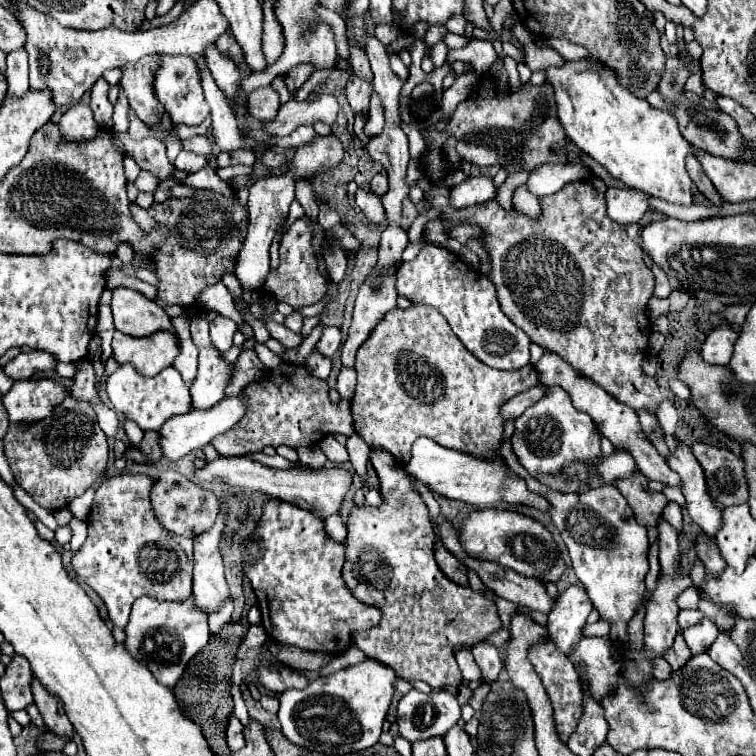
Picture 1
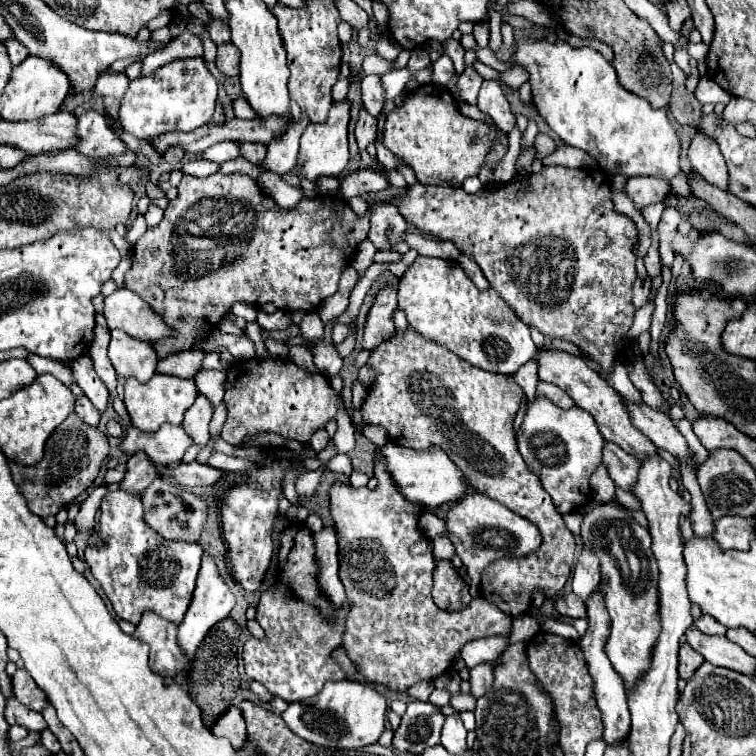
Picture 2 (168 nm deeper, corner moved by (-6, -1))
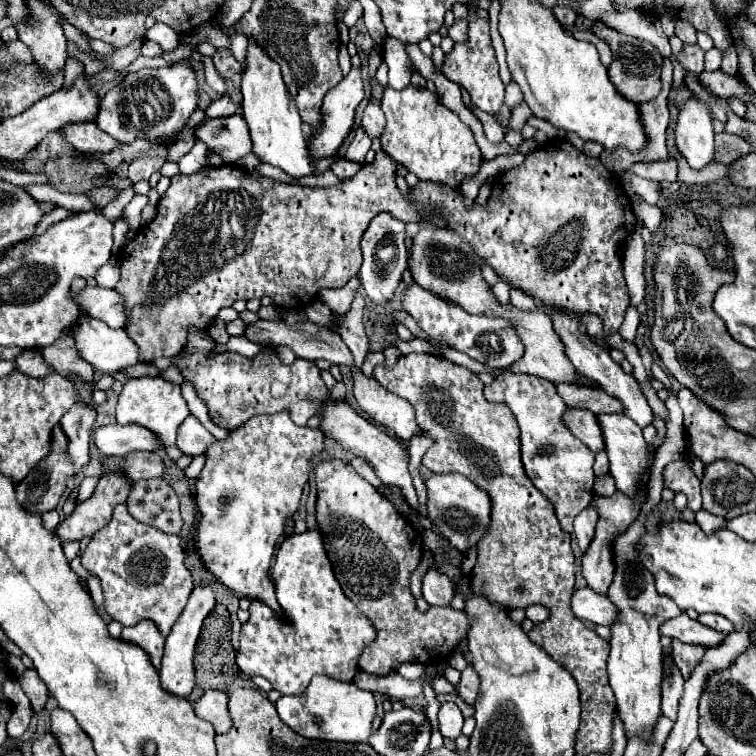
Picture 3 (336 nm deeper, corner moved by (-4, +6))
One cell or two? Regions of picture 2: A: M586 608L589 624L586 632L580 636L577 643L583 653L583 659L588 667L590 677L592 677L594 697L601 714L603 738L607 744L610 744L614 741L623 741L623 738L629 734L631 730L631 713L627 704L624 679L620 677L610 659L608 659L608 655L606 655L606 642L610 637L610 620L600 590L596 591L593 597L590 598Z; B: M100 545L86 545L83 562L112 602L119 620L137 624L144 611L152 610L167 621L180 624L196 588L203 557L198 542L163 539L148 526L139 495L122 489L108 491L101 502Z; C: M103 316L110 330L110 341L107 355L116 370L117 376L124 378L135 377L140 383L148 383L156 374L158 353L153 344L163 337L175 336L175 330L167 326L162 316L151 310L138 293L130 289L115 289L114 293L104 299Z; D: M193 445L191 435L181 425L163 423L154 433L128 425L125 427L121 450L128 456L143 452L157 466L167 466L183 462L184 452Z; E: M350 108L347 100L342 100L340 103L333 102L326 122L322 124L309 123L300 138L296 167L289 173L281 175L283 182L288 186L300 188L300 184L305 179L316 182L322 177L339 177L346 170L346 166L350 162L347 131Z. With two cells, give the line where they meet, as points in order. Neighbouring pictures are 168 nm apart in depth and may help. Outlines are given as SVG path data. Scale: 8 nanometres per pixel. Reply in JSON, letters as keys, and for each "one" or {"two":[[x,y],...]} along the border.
{"A":"one","B":"one","C":{"two":[[110,330],[118,328],[152,344]]},"D":"one","E":"one"}

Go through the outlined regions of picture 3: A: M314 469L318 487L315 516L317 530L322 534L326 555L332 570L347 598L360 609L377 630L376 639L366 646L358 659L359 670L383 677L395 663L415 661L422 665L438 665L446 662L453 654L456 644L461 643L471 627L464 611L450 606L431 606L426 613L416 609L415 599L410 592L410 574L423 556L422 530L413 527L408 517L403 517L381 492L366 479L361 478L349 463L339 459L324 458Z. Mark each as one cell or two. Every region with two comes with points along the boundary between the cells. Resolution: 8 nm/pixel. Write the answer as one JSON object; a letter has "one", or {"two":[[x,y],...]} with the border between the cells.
{"A":"one"}

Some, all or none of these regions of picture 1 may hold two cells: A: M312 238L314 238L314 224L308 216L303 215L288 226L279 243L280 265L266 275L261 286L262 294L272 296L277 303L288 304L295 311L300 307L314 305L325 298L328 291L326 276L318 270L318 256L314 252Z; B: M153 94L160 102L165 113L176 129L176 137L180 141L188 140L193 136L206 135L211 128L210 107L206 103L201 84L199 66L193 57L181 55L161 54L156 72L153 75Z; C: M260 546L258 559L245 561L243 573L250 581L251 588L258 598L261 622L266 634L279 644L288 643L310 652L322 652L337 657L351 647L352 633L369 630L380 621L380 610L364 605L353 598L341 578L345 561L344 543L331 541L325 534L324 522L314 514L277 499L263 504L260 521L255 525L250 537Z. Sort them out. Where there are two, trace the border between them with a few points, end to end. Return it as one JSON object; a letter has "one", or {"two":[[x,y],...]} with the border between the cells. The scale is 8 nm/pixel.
{"A":"one","B":{"two":[[209,115],[199,124],[191,126],[178,124],[175,127]]},"C":"one"}

